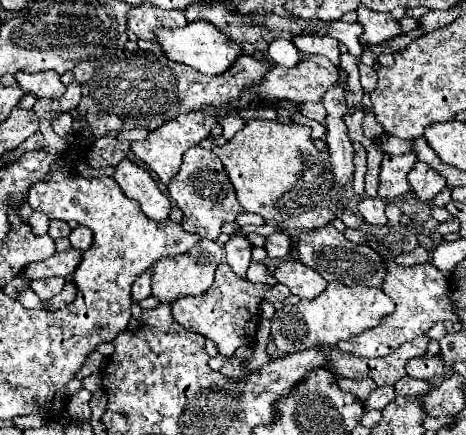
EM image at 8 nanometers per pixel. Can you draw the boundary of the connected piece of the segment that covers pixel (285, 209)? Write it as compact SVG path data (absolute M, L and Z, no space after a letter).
M250 119L246 125L224 145L212 147L212 151L224 163L224 169L236 189L236 197L246 211L258 213L266 223L282 223L294 215L312 211L330 191L332 191L332 167L328 159L328 149L318 149L312 141L312 129L296 121L268 121Z

